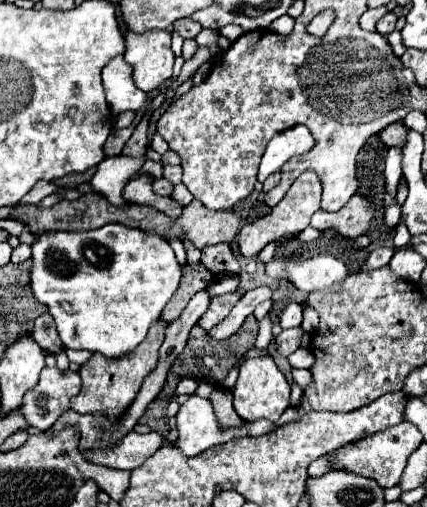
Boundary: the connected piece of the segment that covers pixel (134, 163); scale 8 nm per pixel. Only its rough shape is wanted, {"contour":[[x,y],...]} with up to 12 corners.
{"contour":[[123,154],[97,166],[91,186],[113,206],[127,206],[121,192],[145,158]]}

